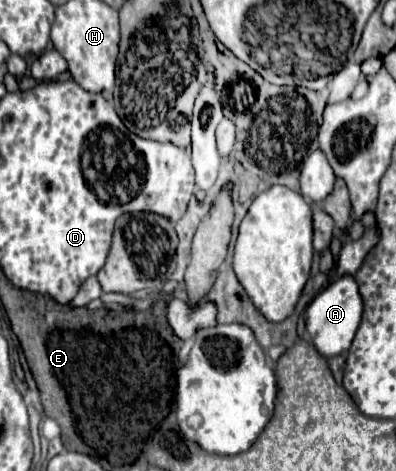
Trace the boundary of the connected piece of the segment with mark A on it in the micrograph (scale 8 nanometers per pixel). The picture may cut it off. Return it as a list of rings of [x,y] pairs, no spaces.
[[[342,276],[336,282],[330,282],[306,310],[306,328],[308,328],[308,334],[312,334],[314,346],[318,348],[318,352],[322,352],[322,356],[326,358],[348,352],[354,340],[354,334],[360,326],[362,312],[364,312],[364,300],[358,292],[358,284],[354,276]]]

